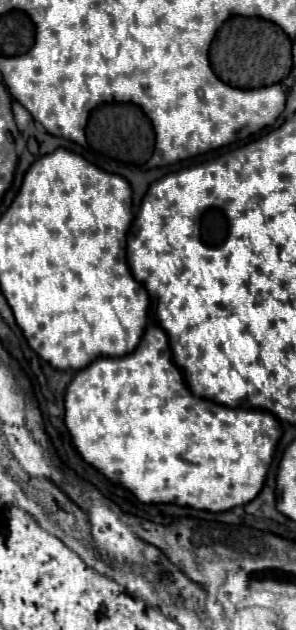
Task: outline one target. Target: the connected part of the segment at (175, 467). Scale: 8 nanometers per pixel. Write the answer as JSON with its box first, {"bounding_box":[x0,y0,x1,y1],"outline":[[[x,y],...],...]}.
{"bounding_box":[64,328,280,512],"outline":[[[146,328],[134,352],[122,358],[98,358],[80,370],[66,388],[64,424],[74,450],[108,480],[136,494],[144,504],[178,504],[206,512],[224,512],[248,504],[260,492],[276,442],[280,422],[264,410],[242,410],[196,400],[172,364],[168,336],[162,328]]]}

